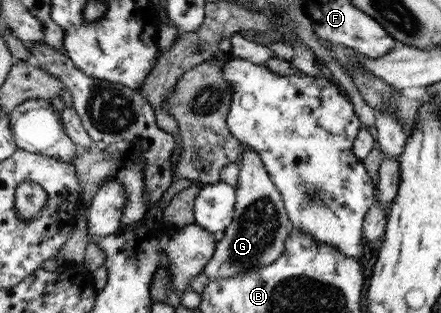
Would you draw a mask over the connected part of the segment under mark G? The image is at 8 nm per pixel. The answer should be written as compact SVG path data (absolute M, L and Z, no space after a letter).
M250 148L243 152L236 186L235 215L216 243L215 253L204 267L209 279L232 278L253 268L265 268L281 257L285 240L293 230L284 202L269 177L261 156Z

